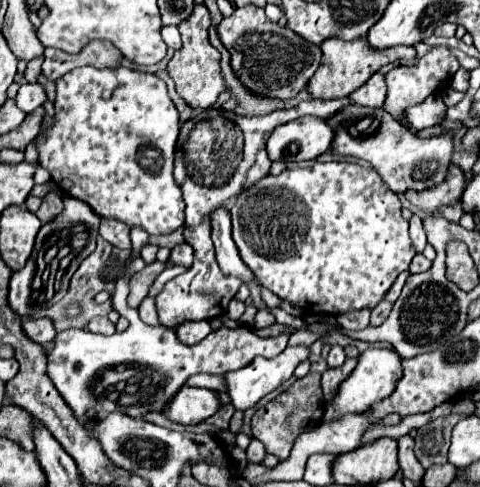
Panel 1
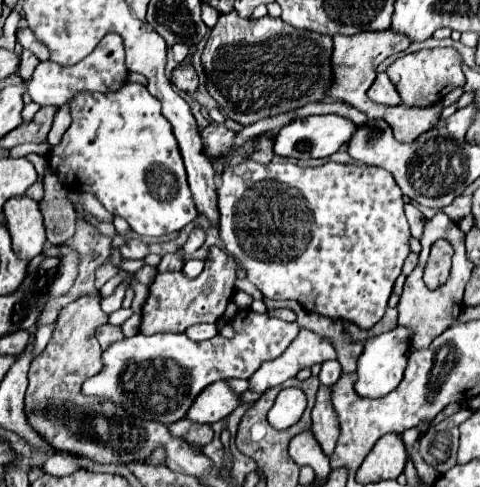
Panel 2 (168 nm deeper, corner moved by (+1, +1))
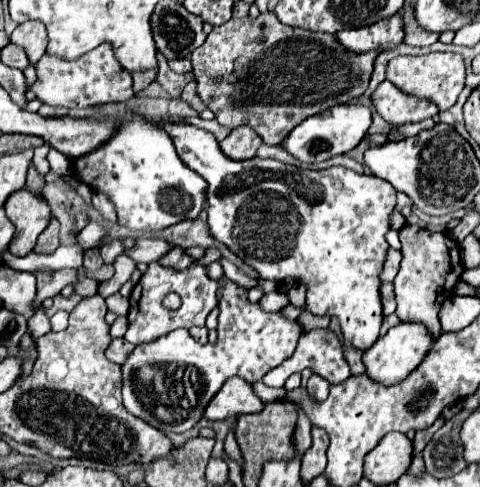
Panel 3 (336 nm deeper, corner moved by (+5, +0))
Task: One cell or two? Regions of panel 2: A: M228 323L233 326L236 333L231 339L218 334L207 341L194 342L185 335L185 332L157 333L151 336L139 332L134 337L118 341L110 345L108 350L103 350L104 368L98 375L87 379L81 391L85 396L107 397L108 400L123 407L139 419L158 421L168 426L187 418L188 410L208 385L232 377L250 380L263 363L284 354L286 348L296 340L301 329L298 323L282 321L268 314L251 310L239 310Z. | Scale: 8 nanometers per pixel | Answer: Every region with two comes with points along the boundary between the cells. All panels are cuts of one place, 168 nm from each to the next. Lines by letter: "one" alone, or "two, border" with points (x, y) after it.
A: one

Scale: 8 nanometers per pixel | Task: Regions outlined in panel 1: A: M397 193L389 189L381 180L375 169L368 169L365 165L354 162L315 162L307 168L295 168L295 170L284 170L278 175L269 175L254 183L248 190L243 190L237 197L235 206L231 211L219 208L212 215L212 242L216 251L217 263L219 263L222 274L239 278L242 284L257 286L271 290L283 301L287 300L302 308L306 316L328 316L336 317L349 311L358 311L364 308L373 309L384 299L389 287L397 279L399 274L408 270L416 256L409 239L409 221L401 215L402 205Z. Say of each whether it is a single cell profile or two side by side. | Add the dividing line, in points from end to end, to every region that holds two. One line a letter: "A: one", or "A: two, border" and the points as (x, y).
A: two, border (230, 211), (232, 239), (242, 261), (254, 273), (262, 287)

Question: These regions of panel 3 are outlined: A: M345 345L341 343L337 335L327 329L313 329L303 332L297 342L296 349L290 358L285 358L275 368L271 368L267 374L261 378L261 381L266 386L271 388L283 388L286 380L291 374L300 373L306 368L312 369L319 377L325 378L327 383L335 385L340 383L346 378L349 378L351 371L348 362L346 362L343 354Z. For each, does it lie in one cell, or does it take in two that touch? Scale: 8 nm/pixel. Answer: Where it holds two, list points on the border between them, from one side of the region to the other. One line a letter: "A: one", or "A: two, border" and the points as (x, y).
A: one

